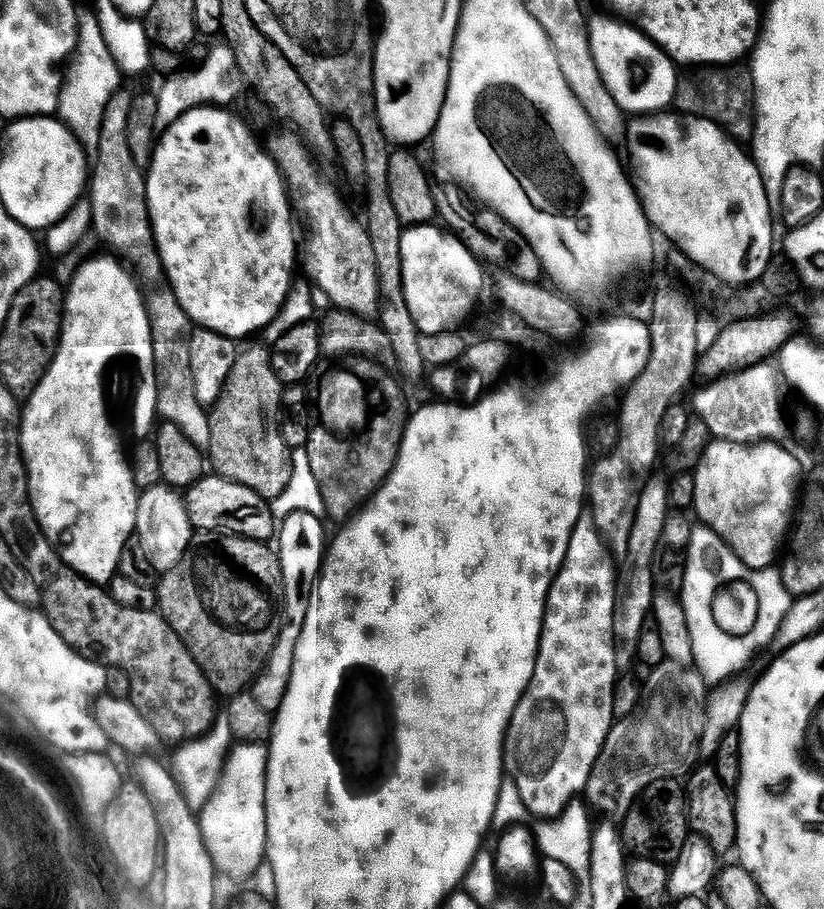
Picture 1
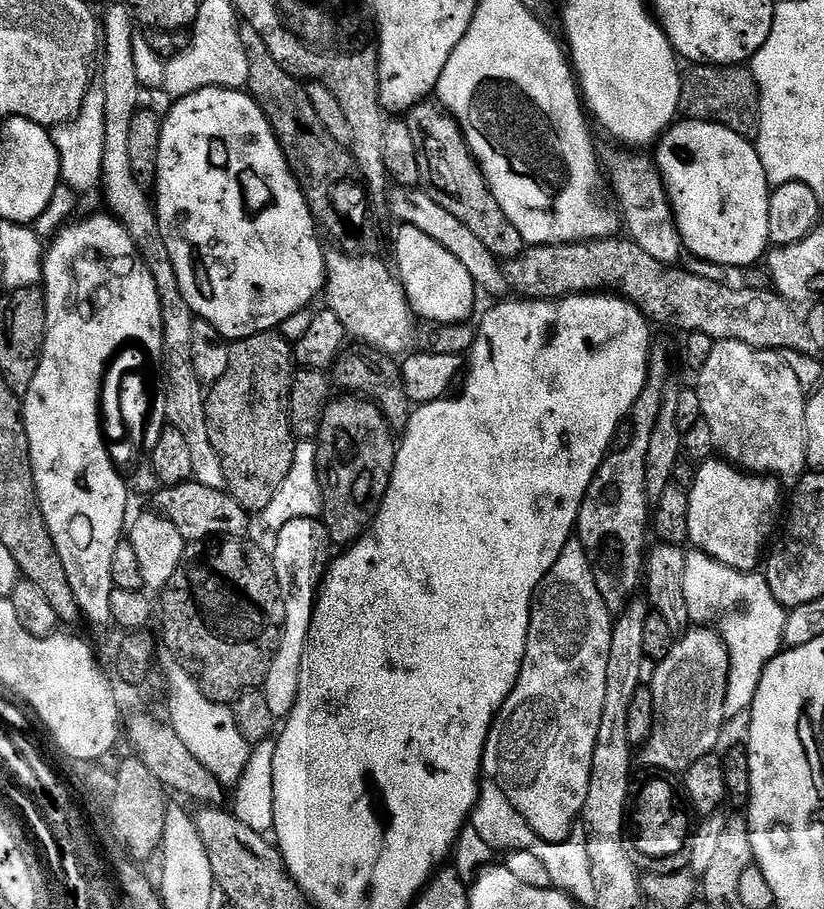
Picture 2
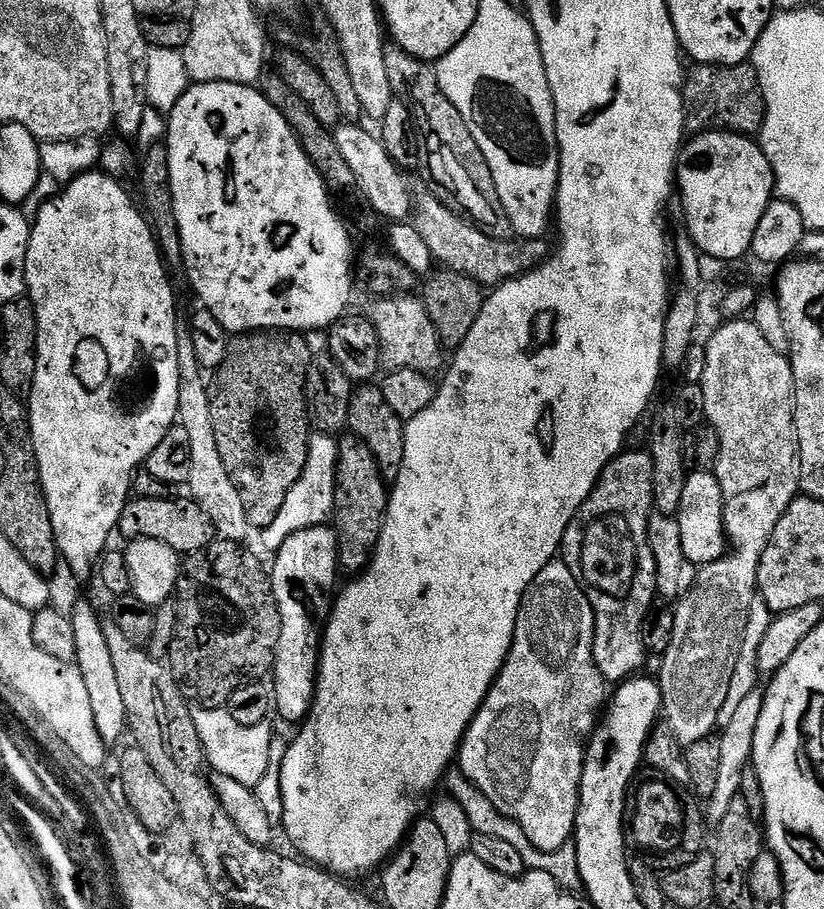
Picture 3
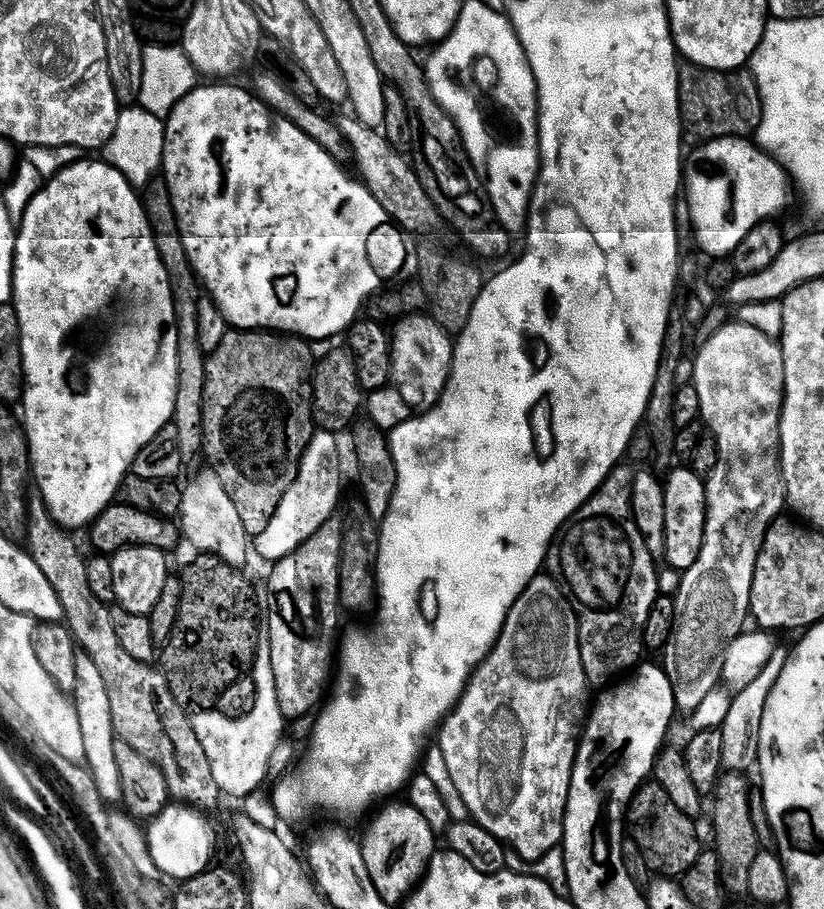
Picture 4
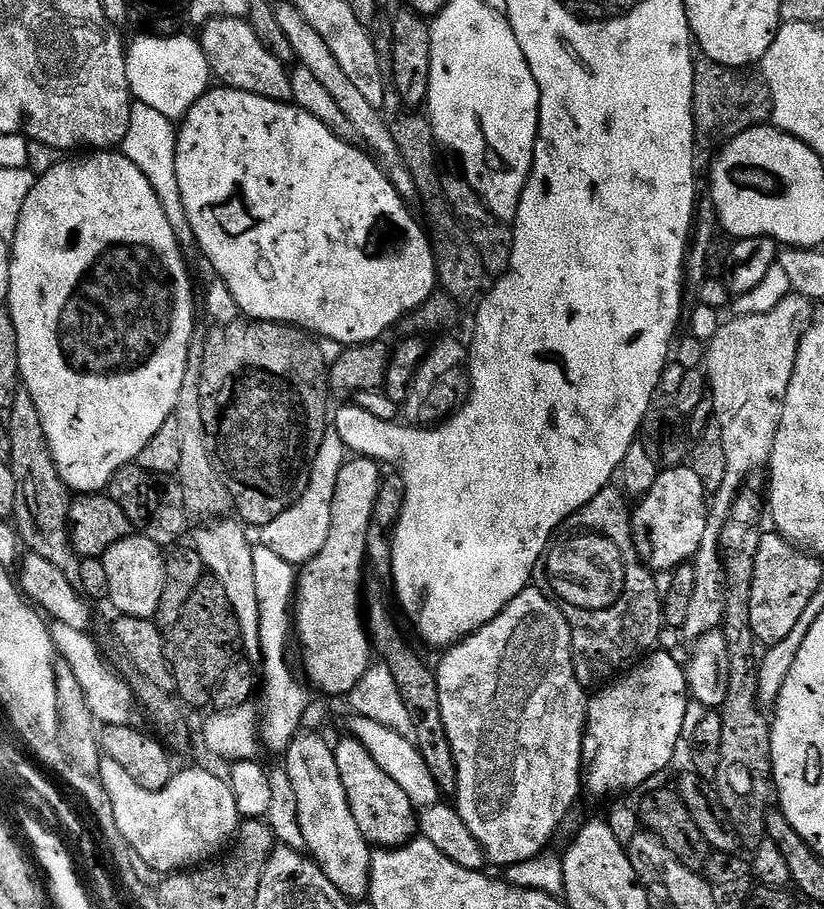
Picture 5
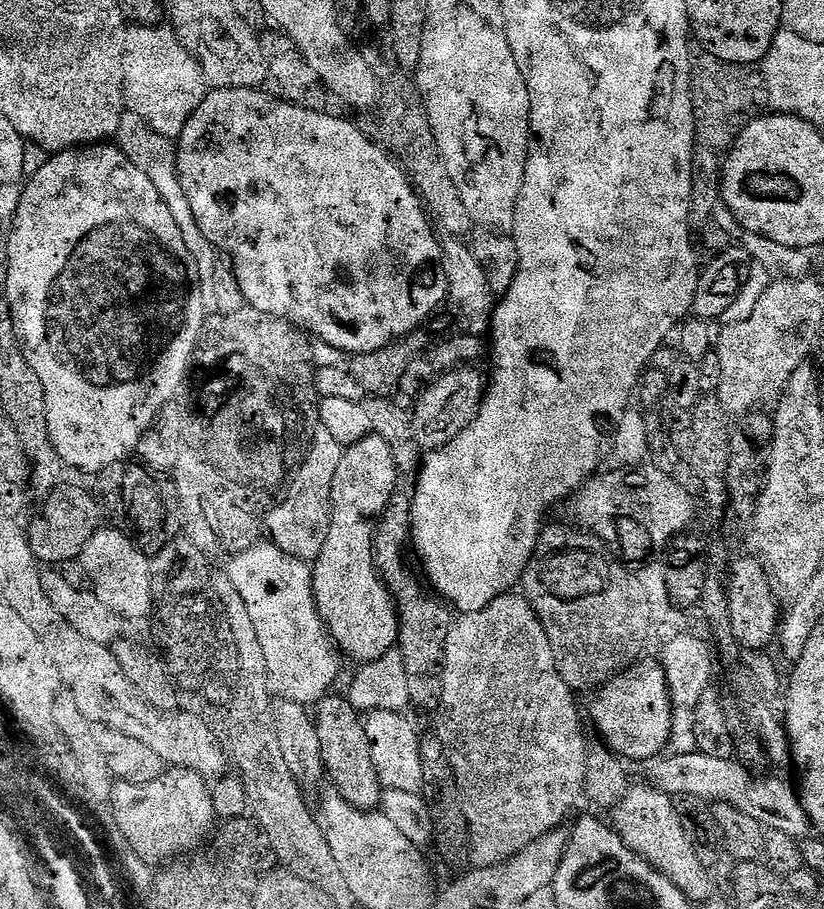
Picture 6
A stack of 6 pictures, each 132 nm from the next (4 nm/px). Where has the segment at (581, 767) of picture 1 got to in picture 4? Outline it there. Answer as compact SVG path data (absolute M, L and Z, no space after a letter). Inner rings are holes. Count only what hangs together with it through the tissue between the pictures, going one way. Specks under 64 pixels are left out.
M541 574L532 579L530 586L526 586L526 590L518 598L518 602L514 602L514 606L509 610L500 637L496 639L488 655L476 665L472 675L468 677L464 692L461 693L455 708L448 713L439 729L441 732L438 747L446 758L446 766L450 770L450 776L456 786L456 795L459 801L462 804L464 802L468 807L467 815L486 830L490 830L490 834L494 834L494 838L501 840L515 855L517 852L522 859L528 860L527 862L539 862L545 856L553 855L563 845L572 771L576 765L576 750L580 747L582 729L586 724L586 713L590 708L590 703L588 704L590 685L582 664L582 646L580 645L581 617L571 603L568 605L564 601L563 591L565 592L565 589L562 587L561 581L551 575Z

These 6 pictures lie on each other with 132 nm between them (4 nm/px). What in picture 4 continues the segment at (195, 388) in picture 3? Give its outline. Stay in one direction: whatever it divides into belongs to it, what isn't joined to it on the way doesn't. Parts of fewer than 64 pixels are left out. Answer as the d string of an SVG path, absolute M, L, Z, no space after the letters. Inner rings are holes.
M205 470L193 484L192 492L184 492L183 520L183 539L189 540L197 548L197 553L216 556L231 568L243 569L243 564L248 560L248 552L250 556L250 537L234 498L230 498L222 478L218 478L216 472Z

